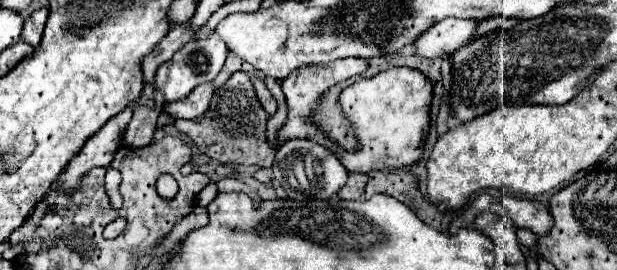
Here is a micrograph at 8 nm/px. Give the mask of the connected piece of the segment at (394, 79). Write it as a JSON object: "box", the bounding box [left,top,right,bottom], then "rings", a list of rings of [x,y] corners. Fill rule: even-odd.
{"box":[278,67,432,173],"rings":[[[392,67],[378,73],[376,77],[358,79],[354,85],[342,91],[340,103],[346,117],[352,121],[356,129],[360,151],[342,149],[330,137],[320,133],[320,129],[316,129],[318,127],[316,123],[312,125],[312,121],[308,121],[308,109],[300,111],[296,107],[292,107],[292,117],[288,117],[286,125],[280,129],[278,143],[296,137],[316,141],[326,149],[330,149],[332,153],[336,153],[350,173],[400,169],[400,165],[384,165],[384,161],[408,161],[408,157],[416,157],[416,153],[422,153],[422,139],[430,127],[432,81],[418,69]]]}

